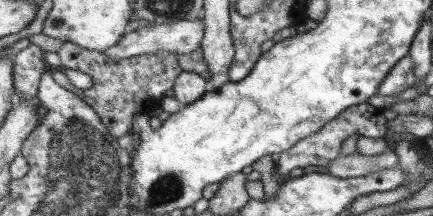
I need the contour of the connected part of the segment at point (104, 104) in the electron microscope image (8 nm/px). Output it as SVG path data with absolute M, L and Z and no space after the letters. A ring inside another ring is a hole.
M65 42L57 53L63 61L63 66L90 73L94 77L95 85L85 91L77 89L69 79L66 79L66 75L62 75L62 77L56 75L56 82L63 83L63 86L68 87L70 92L76 91L76 96L95 108L96 114L116 139L129 135L134 115L144 113L144 109L150 107L152 91L154 91L155 108L162 99L162 93L173 89L176 79L183 73L183 69L178 63L178 56L168 51L156 51L152 56L132 57L117 61L108 59L102 52L91 51L79 47L78 44Z

